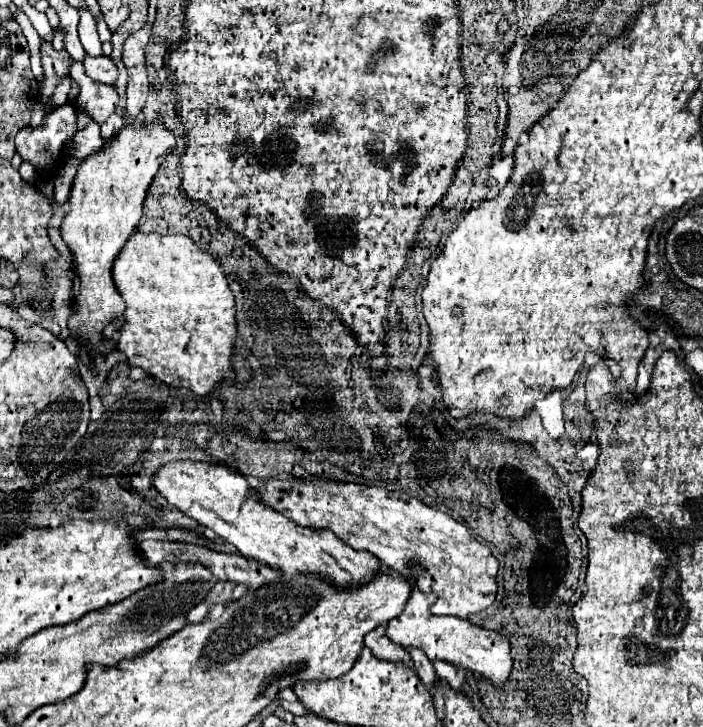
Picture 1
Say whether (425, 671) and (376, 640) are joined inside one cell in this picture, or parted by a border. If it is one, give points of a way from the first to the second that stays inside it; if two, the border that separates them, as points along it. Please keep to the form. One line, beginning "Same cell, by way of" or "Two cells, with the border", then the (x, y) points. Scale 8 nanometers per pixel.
Two cells, with the border (403, 647), (403, 649), (406, 652), (408, 652), (413, 667)

